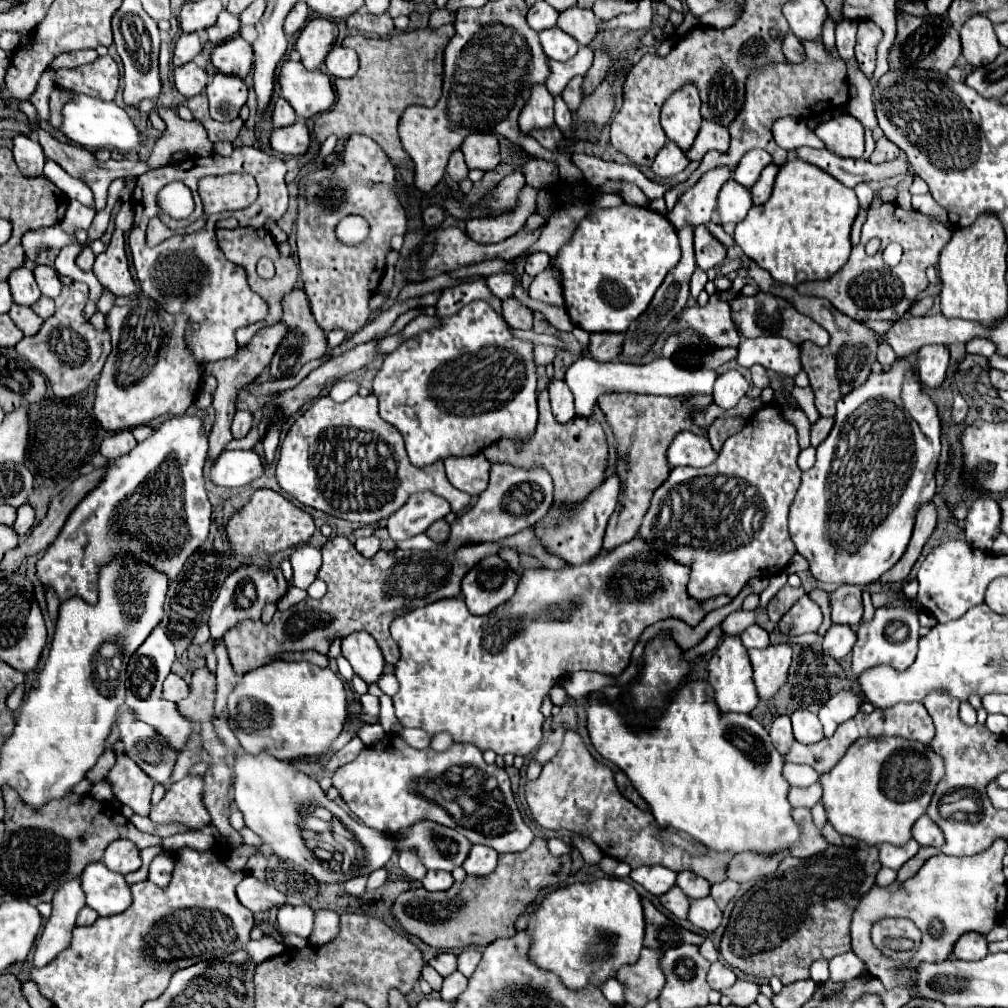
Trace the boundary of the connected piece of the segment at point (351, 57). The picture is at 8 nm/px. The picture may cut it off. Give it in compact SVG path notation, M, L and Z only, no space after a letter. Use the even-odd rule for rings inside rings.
M342 45L332 47L326 57L326 71L332 77L354 77L358 71L358 55L354 49L346 49Z

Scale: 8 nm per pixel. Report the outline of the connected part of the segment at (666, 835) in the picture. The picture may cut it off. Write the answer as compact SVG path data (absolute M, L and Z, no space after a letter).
M566 731L560 751L544 765L536 781L524 787L532 817L544 829L568 829L590 837L604 855L628 863L632 869L642 865L662 865L676 873L688 869L710 883L728 879L728 863L734 853L712 851L674 827L660 827L650 811L634 807L614 785L614 773L598 763L576 731Z

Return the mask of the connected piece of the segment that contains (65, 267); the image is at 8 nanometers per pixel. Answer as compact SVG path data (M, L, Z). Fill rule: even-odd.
M70 243L70 245L66 245L66 247L62 247L60 249L60 255L56 257L56 271L60 273L60 275L68 275L68 277L72 277L74 281L82 281L82 283L86 283L88 287L90 287L90 299L92 301L96 301L100 295L102 295L102 285L100 285L100 281L96 279L96 275L92 273L92 271L82 271L78 265L76 265L76 257L80 255L80 251L82 251L82 247L78 245L78 243Z

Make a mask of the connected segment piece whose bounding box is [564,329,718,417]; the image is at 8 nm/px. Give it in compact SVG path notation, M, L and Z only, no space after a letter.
M576 329L576 339L584 347L584 357L576 361L568 371L566 371L566 385L572 389L574 399L576 399L576 413L582 417L588 417L592 413L592 407L596 405L598 397L604 393L612 391L632 391L632 393L654 393L654 395L710 395L714 381L718 373L714 369L698 369L698 371L686 371L678 365L674 365L672 359L654 359L652 363L646 365L632 365L632 363L598 363L588 357L586 345L588 345L590 333L584 329Z

